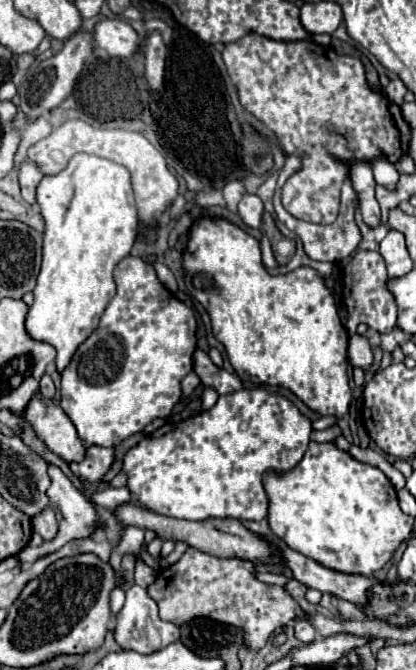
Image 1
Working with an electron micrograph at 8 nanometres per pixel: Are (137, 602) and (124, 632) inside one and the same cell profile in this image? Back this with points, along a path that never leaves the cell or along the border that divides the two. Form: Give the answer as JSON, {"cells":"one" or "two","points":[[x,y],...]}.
{"cells":"one","points":[[129,617]]}

